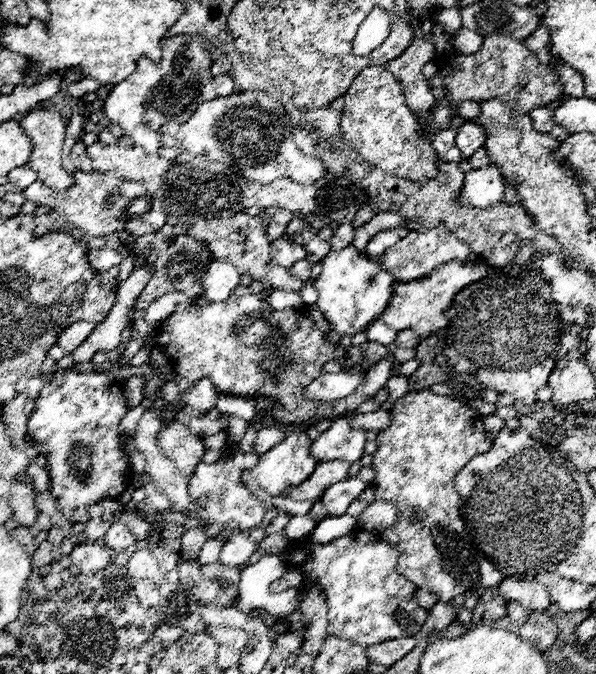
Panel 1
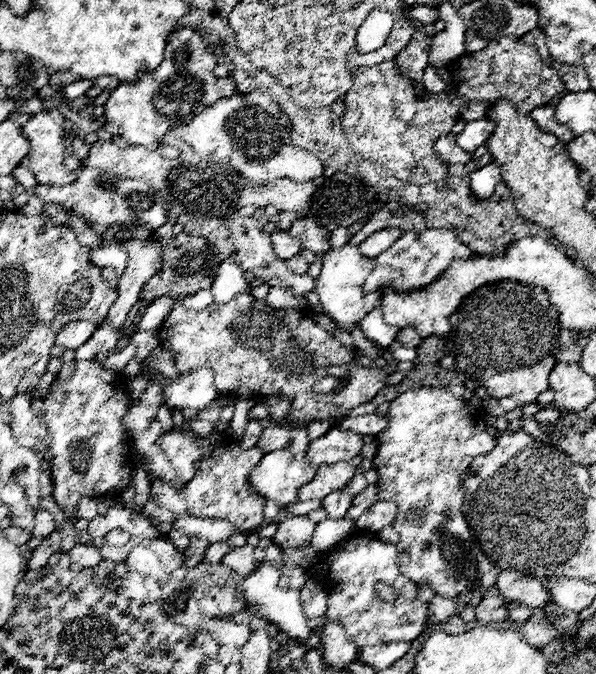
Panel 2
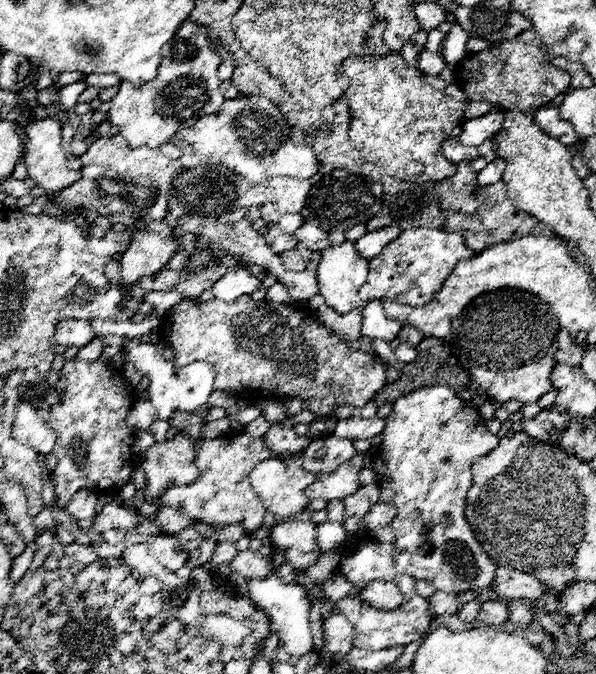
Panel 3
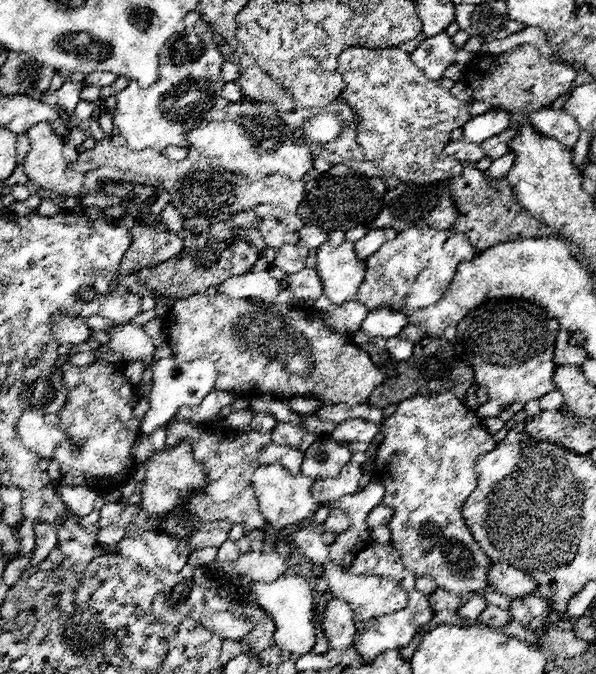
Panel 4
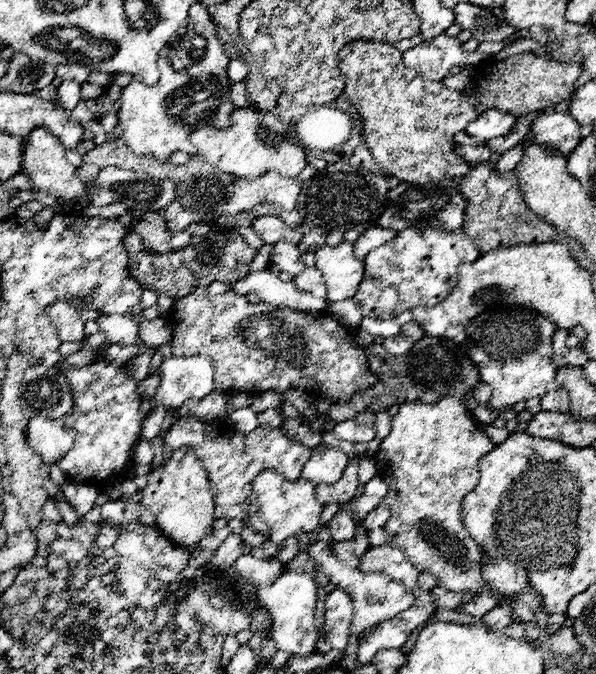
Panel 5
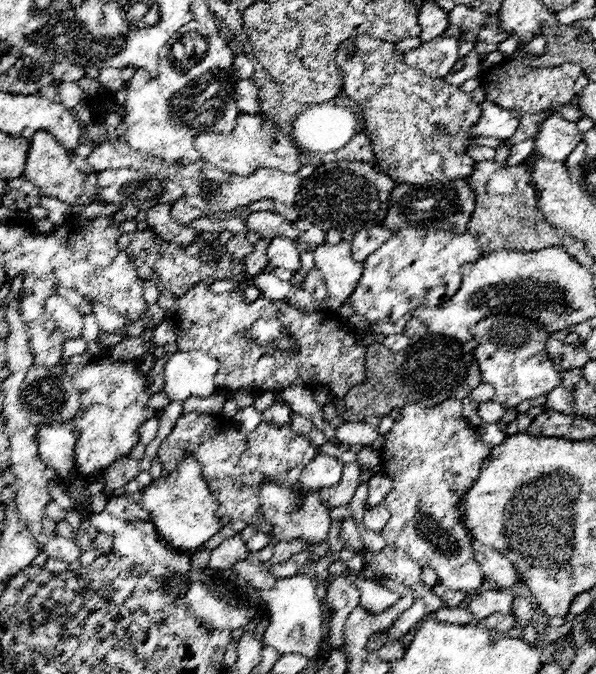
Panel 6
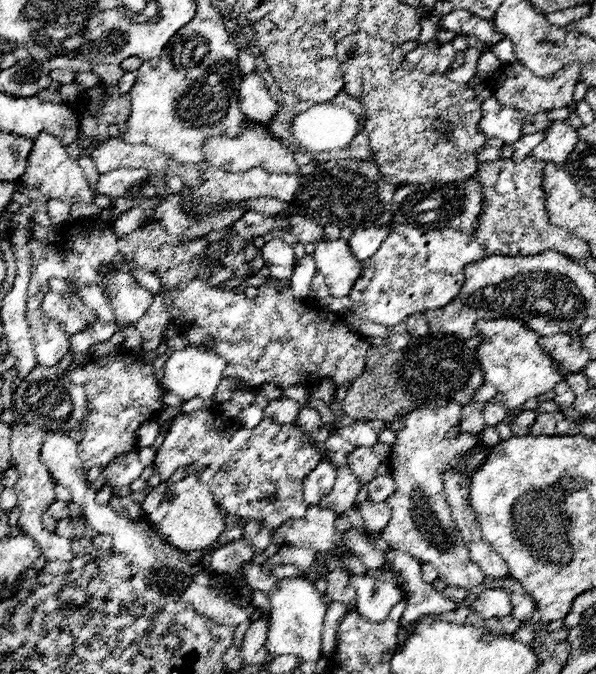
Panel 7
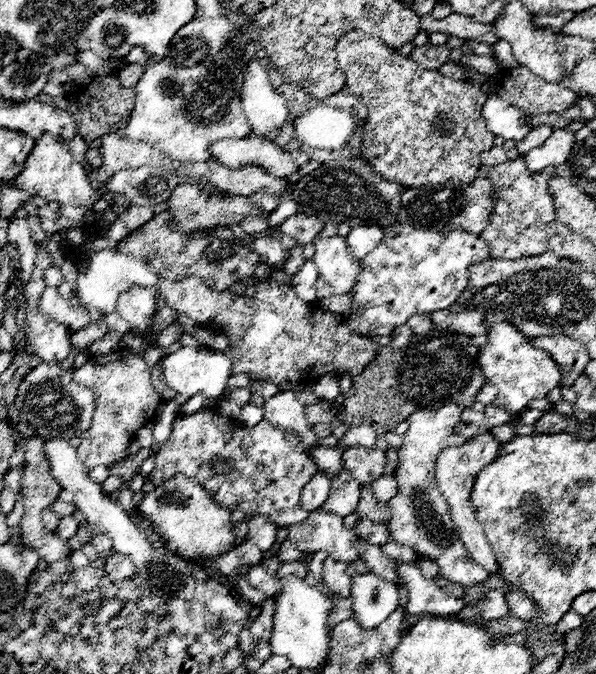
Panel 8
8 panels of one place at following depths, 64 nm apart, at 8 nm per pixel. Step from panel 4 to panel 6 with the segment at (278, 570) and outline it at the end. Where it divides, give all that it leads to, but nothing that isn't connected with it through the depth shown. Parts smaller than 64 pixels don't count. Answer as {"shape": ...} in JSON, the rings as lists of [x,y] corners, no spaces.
{"shape":[[[244,558],[238,560],[234,566],[236,574],[240,574],[244,580],[248,580],[254,588],[272,588],[276,578],[272,576],[272,572],[268,568],[264,568],[262,564],[254,564],[252,560]]]}

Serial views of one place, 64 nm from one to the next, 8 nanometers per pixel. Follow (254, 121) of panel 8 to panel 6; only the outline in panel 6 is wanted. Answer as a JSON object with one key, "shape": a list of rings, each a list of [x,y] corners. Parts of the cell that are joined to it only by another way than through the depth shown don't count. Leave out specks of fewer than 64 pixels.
{"shape":[[[240,80],[234,88],[234,98],[236,98],[236,106],[240,112],[248,112],[248,114],[260,114],[260,106],[258,106],[258,90],[252,84],[252,80]]]}

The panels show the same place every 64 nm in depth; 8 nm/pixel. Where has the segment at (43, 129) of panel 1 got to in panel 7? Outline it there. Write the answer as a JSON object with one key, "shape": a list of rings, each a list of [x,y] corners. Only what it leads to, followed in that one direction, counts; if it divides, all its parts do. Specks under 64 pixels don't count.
{"shape":[[[40,132],[38,138],[34,140],[34,144],[32,144],[28,166],[26,166],[26,172],[20,176],[20,182],[28,184],[30,188],[40,188],[46,194],[46,198],[58,198],[58,200],[68,202],[68,204],[76,204],[76,202],[80,202],[80,204],[92,203],[94,192],[88,186],[82,168],[77,164],[82,150],[83,146],[79,140],[65,147],[52,134]]]}

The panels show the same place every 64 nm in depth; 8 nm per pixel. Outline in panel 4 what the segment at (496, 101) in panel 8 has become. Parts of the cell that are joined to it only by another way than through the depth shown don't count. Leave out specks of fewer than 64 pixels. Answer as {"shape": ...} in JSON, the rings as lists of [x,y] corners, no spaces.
{"shape":[[[490,110],[482,116],[474,116],[470,118],[470,122],[462,128],[464,130],[464,138],[462,142],[468,144],[482,144],[484,140],[504,132],[510,126],[510,114],[508,112],[500,112],[500,110]]]}

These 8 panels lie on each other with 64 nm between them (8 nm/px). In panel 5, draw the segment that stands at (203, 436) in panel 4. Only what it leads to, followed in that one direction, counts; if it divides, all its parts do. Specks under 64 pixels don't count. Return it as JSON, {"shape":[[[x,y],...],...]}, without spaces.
{"shape":[[[192,416],[178,418],[164,436],[164,458],[170,458],[174,450],[188,446],[194,450],[202,462],[208,480],[212,484],[214,496],[214,518],[242,520],[262,534],[268,533],[268,526],[262,522],[254,510],[256,500],[252,494],[252,482],[260,470],[280,470],[286,478],[296,478],[302,472],[304,462],[308,462],[310,450],[302,444],[290,440],[280,428],[262,428],[258,426],[250,434],[240,434],[220,420],[198,420]]]}

